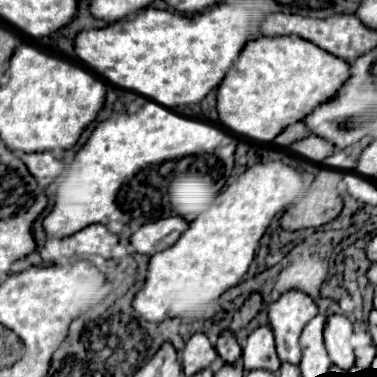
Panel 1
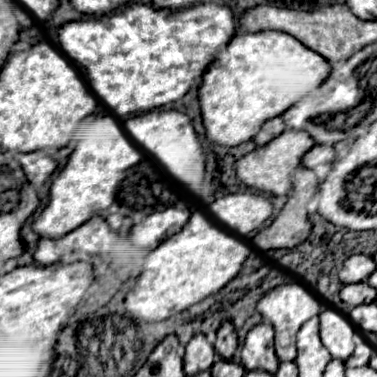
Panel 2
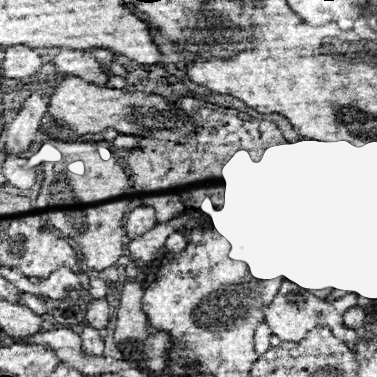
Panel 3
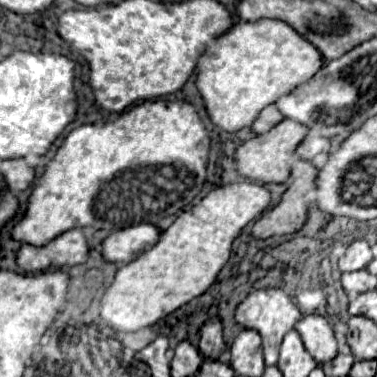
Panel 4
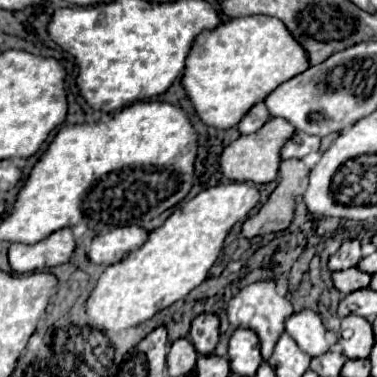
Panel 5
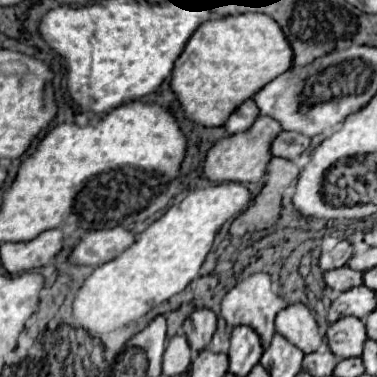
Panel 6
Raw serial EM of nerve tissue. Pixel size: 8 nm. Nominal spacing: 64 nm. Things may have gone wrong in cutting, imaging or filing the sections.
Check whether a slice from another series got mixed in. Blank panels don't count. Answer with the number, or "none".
3

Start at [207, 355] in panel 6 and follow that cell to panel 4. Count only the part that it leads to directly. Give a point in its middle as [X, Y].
[216, 376]

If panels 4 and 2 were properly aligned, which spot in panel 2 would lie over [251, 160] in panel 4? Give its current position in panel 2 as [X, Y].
[236, 174]

